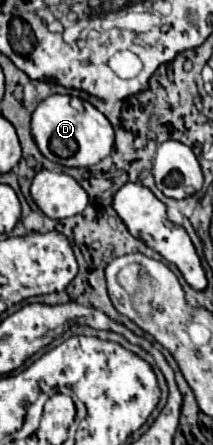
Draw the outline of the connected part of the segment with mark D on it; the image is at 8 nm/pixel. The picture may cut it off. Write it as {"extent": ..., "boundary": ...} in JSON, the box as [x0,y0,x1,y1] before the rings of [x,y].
{"extent":[31,94,113,168],"boundary":[[[55,94],[45,98],[33,112],[31,132],[45,158],[69,168],[93,166],[113,150],[113,126],[109,120],[89,102],[83,102],[83,108],[77,110],[71,104],[69,94]]]}

